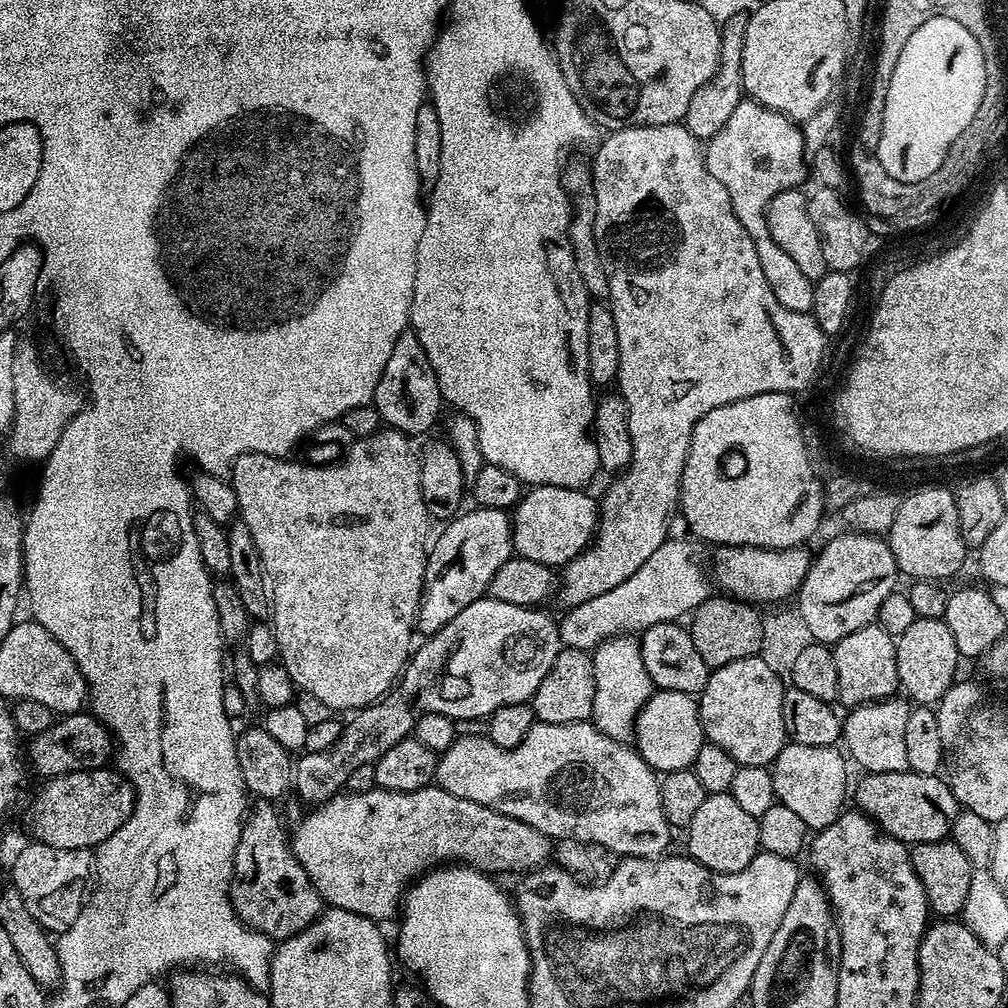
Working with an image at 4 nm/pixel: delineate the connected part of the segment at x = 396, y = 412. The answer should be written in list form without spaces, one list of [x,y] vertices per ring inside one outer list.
[[[404,332],[398,342],[394,342],[386,370],[382,370],[382,378],[378,378],[372,404],[387,427],[405,434],[428,432],[441,423],[446,401],[440,392],[434,366],[430,366],[430,358],[426,358],[426,350],[422,350],[422,342],[418,342],[415,332]]]

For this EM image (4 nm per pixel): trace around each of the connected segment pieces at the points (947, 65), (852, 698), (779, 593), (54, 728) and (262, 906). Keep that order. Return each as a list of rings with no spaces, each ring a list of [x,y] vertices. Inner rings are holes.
[[[932,16],[918,26],[898,57],[894,74],[890,78],[889,93],[886,94],[885,116],[882,122],[881,141],[874,149],[883,169],[899,182],[922,182],[943,164],[951,143],[962,130],[974,122],[978,106],[982,106],[982,94],[986,90],[986,62],[975,41],[974,34],[966,30],[961,22],[946,16]]]
[[[873,622],[846,634],[832,648],[834,667],[838,670],[838,694],[836,700],[845,704],[845,709],[859,708],[861,704],[871,704],[897,695],[900,688],[898,678],[898,658],[896,657],[896,637],[886,634],[879,624]]]
[[[729,544],[717,547],[710,564],[710,576],[721,593],[736,597],[737,600],[761,602],[760,600],[784,600],[787,596],[795,597],[799,593],[802,582],[809,572],[812,561],[811,551],[801,546],[799,548],[755,548],[749,544],[730,546]]]
[[[84,710],[53,719],[48,729],[33,735],[26,744],[27,763],[30,765],[31,771],[33,768],[40,778],[51,778],[91,768],[102,768],[113,759],[113,756],[112,733],[108,731],[101,720]]]
[[[257,799],[255,803],[250,808],[252,828],[245,827],[238,838],[228,897],[236,917],[247,928],[266,934],[273,942],[289,940],[320,917],[322,901],[306,870],[302,870],[292,853],[283,822],[272,816],[273,805],[266,799]]]

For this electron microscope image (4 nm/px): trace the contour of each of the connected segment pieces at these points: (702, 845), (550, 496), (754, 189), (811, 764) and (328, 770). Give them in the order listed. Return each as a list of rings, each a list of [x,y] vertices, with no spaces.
[[[714,792],[705,795],[702,806],[694,813],[694,818],[688,823],[686,835],[688,835],[687,855],[691,856],[711,872],[737,872],[750,862],[756,853],[761,851],[760,839],[758,838],[757,817],[746,814],[746,810],[738,807],[734,802],[732,793]]]
[[[532,486],[511,509],[512,551],[530,562],[542,562],[556,570],[570,563],[596,535],[598,504],[588,497],[587,491],[562,486]]]
[[[742,98],[738,102],[738,106],[734,106],[734,114],[730,114],[730,118],[726,121],[726,126],[722,126],[722,130],[718,130],[718,134],[714,134],[712,140],[707,141],[706,151],[704,153],[704,161],[710,170],[710,174],[714,174],[714,178],[718,178],[718,182],[722,182],[722,186],[726,186],[726,194],[730,194],[730,202],[734,214],[738,218],[738,222],[742,222],[742,226],[746,230],[746,234],[750,234],[750,238],[754,242],[754,250],[758,250],[758,263],[762,266],[762,274],[766,274],[766,282],[770,282],[770,290],[774,290],[774,298],[778,298],[778,302],[782,306],[786,306],[786,310],[798,310],[799,312],[811,312],[814,306],[814,283],[806,278],[806,274],[802,274],[802,269],[792,261],[786,253],[778,247],[778,242],[774,242],[774,238],[770,238],[770,230],[766,226],[766,212],[770,206],[772,199],[782,190],[790,190],[791,188],[800,188],[803,185],[804,172],[806,176],[806,155],[804,153],[803,134],[801,125],[797,121],[791,120],[789,116],[783,116],[780,112],[770,110],[766,106],[762,106],[756,100],[751,98]]]
[[[785,743],[770,765],[777,801],[790,806],[790,810],[794,810],[794,814],[798,814],[798,818],[802,818],[810,830],[830,826],[830,822],[834,822],[845,811],[844,795],[850,792],[848,768],[844,760],[845,753],[836,746],[827,748]]]
[[[491,598],[470,602],[470,606],[462,610],[462,614],[454,614],[454,618],[450,618],[450,622],[442,626],[442,630],[431,633],[425,639],[428,641],[411,653],[398,683],[387,696],[377,700],[375,704],[359,709],[351,717],[353,720],[341,727],[340,737],[338,742],[334,742],[334,746],[321,752],[304,752],[301,760],[295,761],[294,792],[296,790],[308,806],[324,803],[347,785],[350,766],[365,763],[366,758],[377,755],[381,747],[380,732],[411,733],[416,727],[416,721],[426,712],[449,716],[453,722],[483,721],[502,706],[529,703],[538,686],[542,686],[542,678],[550,674],[550,666],[554,666],[554,658],[558,658],[562,647],[559,623],[555,619],[551,620],[544,610],[540,606],[514,606],[510,602],[498,602]]]

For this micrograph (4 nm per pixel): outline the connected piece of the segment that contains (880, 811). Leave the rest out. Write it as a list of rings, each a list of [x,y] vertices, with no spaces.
[[[870,772],[854,784],[855,807],[886,834],[906,845],[949,839],[958,811],[957,800],[947,779],[939,775],[906,772]]]

